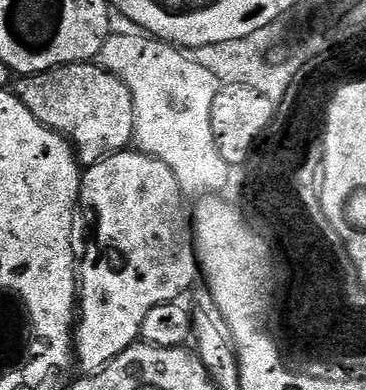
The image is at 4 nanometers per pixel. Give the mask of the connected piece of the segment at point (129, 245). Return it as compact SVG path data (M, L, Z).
M124 151L111 154L84 170L80 208L93 213L93 242L79 261L79 316L75 322L75 357L82 374L98 373L127 347L138 344L143 319L151 307L176 302L199 281L197 246L190 214L181 202L183 190L171 167L146 153Z

